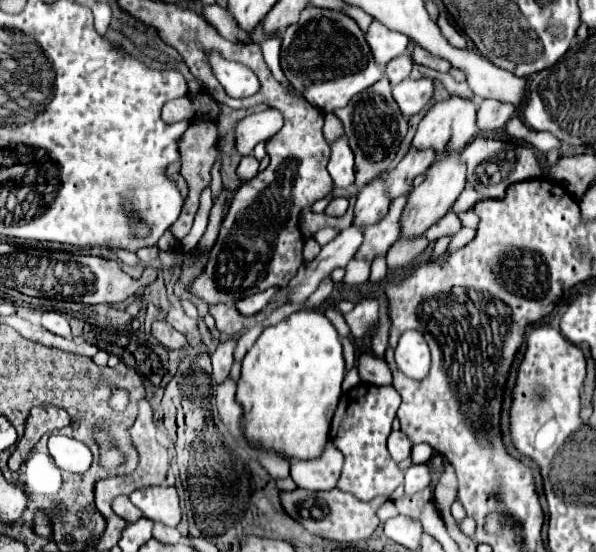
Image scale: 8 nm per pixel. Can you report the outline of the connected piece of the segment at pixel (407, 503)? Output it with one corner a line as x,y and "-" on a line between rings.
428,487
428,489
420,491
420,493
416,493
416,495
406,495
406,497
402,497
402,499
396,499
394,505
396,505
396,509
398,509
400,515
418,517
422,505
428,503
430,499
432,499
432,489

